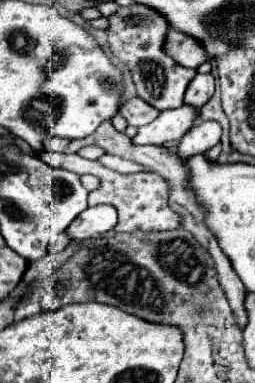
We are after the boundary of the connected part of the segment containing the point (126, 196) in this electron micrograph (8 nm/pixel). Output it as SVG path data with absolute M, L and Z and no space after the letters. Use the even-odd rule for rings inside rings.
M41 153L41 159L51 165L51 167L59 167L59 169L67 169L73 173L91 173L99 179L99 187L95 191L89 193L89 205L99 205L99 203L109 203L115 205L117 213L119 213L119 221L115 231L125 231L125 233L133 233L133 231L165 231L165 229L175 229L179 227L177 215L169 209L167 203L167 191L169 185L165 185L165 179L157 177L157 173L117 173L111 171L107 167L103 167L99 161L89 161L83 157L75 157L73 155L65 155L65 153Z

